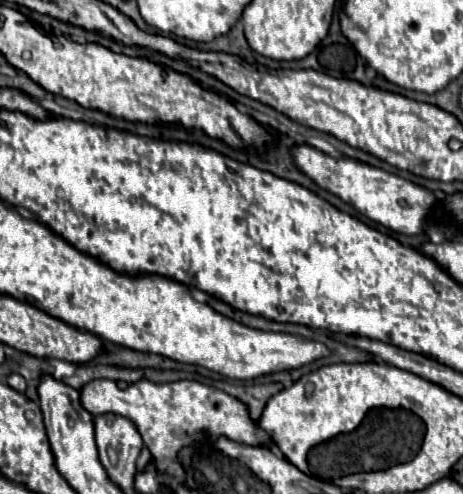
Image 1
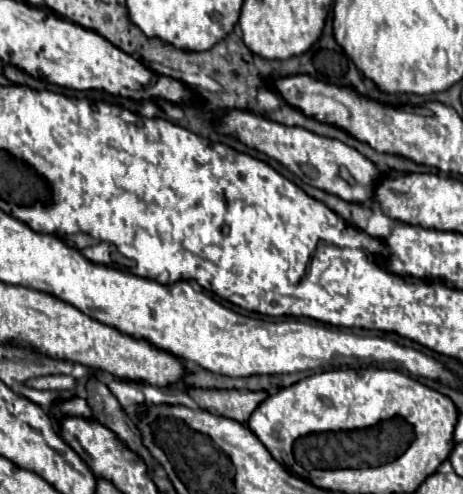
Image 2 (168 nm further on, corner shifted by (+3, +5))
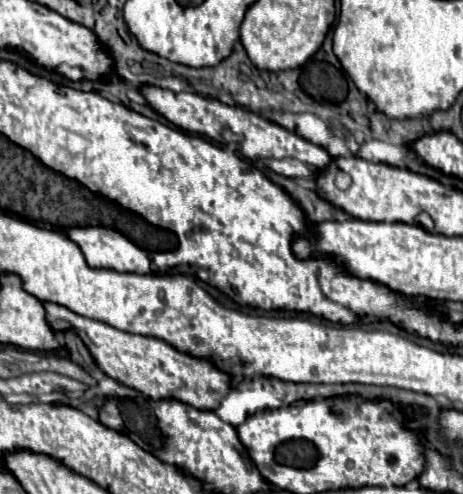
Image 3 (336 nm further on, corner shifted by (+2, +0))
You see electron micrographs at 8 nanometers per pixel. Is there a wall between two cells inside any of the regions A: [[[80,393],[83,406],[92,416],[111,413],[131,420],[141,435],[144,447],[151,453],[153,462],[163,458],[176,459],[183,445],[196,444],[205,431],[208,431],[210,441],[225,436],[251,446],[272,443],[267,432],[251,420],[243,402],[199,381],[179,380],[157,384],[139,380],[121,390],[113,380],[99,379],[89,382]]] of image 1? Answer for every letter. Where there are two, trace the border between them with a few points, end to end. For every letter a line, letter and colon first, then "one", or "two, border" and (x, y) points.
A: one

